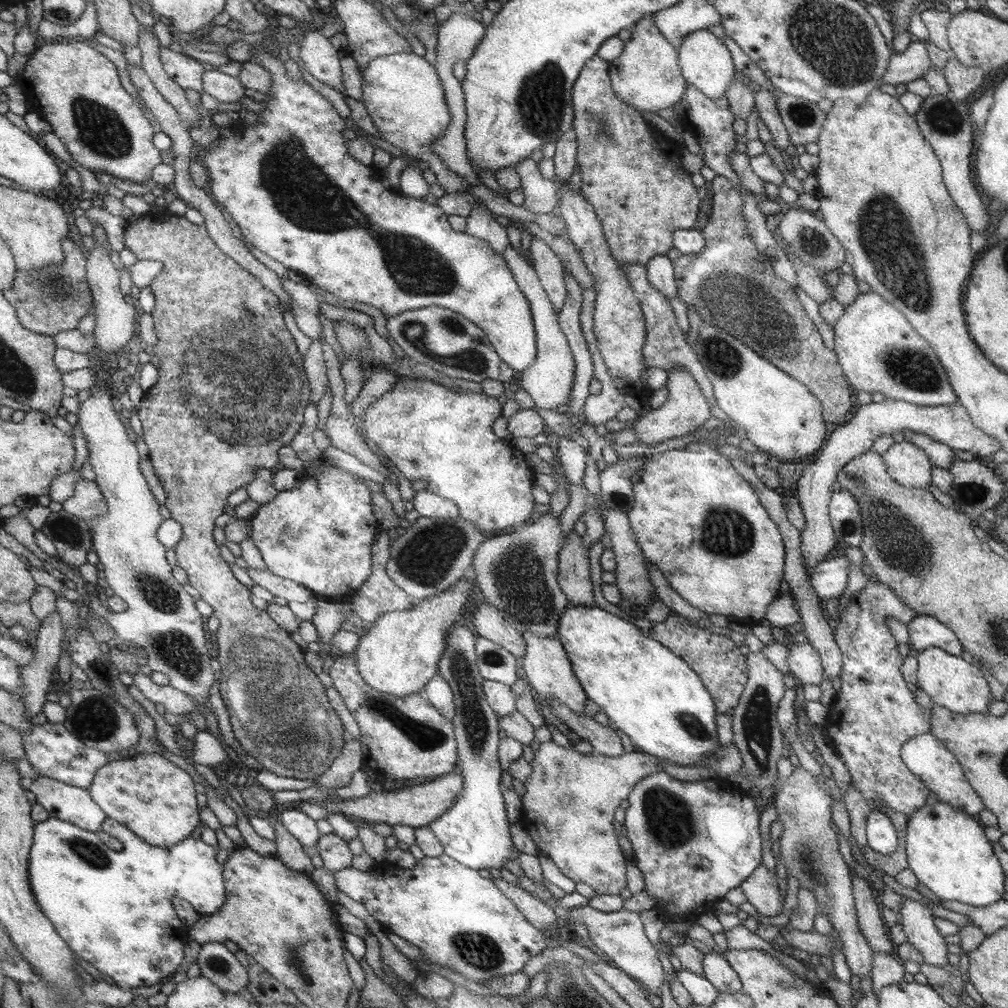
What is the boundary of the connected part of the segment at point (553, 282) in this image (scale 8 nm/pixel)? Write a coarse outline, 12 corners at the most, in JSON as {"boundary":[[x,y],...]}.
{"boundary":[[532,235],[532,265],[554,310],[568,297],[562,261]]}

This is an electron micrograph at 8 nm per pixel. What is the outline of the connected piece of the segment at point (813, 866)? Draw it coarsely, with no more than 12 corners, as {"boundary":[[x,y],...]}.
{"boundary":[[802,765],[780,783],[780,862],[810,890],[852,975],[871,976],[832,797]]}

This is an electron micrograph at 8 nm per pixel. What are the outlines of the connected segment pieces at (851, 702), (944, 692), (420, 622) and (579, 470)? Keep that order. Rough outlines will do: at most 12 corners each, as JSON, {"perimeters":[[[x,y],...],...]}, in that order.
{"perimeters":[[[871,579],[833,624],[840,690],[824,724],[874,809],[930,790],[901,756],[932,731],[886,623],[917,612]],[[930,647],[917,652],[918,688],[958,714],[989,712],[982,668]],[[470,574],[378,615],[354,654],[366,684],[400,700],[440,671]],[[566,436],[552,445],[570,485],[584,487],[587,452]]]}

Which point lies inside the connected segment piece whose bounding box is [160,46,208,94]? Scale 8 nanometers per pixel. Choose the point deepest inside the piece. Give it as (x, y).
(187, 72)

